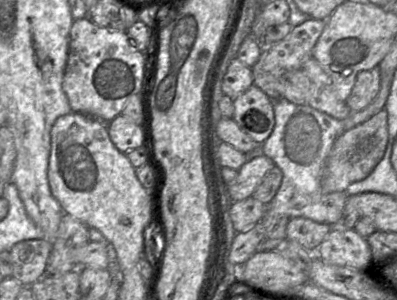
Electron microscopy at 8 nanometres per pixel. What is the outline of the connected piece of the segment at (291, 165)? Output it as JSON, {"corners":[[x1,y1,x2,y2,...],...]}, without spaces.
{"corners":[[284,98,273,101,273,109,275,124,272,133,258,151,245,153,247,161,258,155,267,156,283,173,281,185,272,201,266,205,267,210,289,219,304,217,327,223,327,211,322,203,322,178,333,144,344,133,343,122,309,105,296,105]]}

